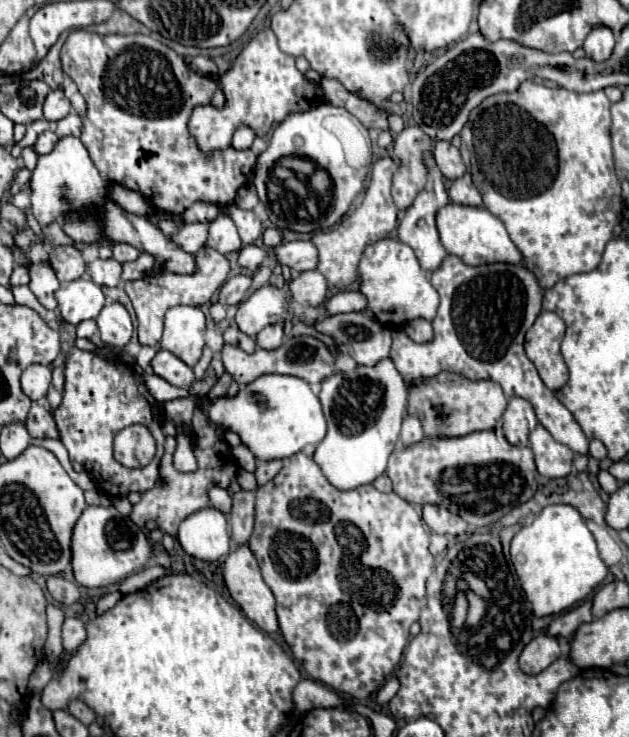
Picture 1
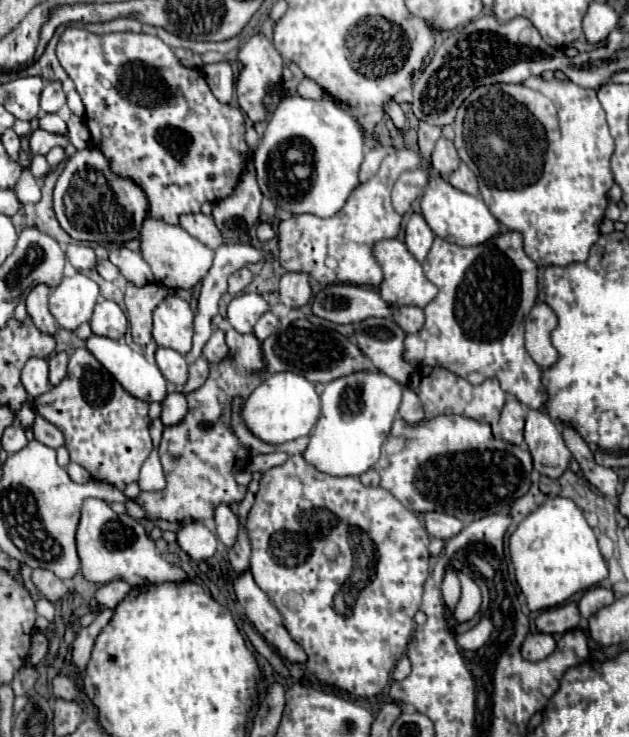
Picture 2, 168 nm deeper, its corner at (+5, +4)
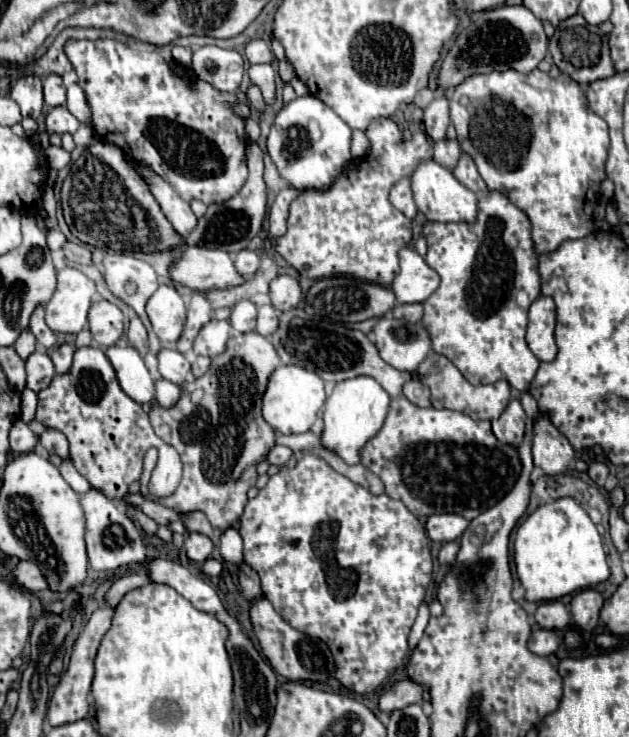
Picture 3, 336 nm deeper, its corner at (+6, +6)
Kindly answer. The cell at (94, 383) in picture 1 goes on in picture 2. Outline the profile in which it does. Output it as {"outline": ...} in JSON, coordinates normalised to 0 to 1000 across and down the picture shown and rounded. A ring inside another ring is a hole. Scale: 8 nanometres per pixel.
{"outline":[[[124,472],[111,483],[105,513],[79,532],[60,537],[54,551],[64,564],[99,583],[111,624],[137,635],[149,651],[172,654],[188,665],[219,651],[223,635],[242,613],[235,545],[203,535],[137,472]]]}

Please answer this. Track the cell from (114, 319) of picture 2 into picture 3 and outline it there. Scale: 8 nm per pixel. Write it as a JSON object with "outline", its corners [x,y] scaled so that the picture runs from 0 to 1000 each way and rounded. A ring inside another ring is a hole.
{"outline":[[[157,407],[141,421],[141,445],[148,461],[161,472],[173,472],[196,453],[196,426],[183,412]]]}

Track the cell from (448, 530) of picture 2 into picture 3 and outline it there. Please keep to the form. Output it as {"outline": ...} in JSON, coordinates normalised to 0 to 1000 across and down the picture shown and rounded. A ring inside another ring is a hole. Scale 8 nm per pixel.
{"outline":[[[688,697],[679,706],[679,725],[688,735],[730,733],[746,708],[730,697]]]}

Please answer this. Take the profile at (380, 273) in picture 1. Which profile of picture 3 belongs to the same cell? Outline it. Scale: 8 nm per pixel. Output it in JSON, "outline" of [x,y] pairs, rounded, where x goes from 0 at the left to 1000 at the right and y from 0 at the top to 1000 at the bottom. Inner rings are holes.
{"outline":[[[641,336],[634,342],[638,366],[628,374],[622,391],[638,412],[676,410],[698,388],[698,372],[679,361],[676,350],[657,336]]]}

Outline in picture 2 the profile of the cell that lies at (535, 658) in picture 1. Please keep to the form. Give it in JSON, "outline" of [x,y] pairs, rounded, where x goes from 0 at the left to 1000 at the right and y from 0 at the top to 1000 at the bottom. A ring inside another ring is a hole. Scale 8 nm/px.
{"outline":[[[852,858],[852,860],[836,863],[836,868],[830,874],[830,890],[839,898],[859,898],[868,890],[874,890],[881,885],[881,879],[884,879],[884,871],[874,860]]]}

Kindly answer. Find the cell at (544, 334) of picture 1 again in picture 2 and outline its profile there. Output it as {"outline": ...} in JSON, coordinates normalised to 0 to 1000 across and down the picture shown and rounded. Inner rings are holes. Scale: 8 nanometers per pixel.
{"outline":[[[855,410],[836,431],[836,475],[859,499],[874,499],[887,491],[887,478],[874,464],[884,440],[884,423],[862,410]]]}

